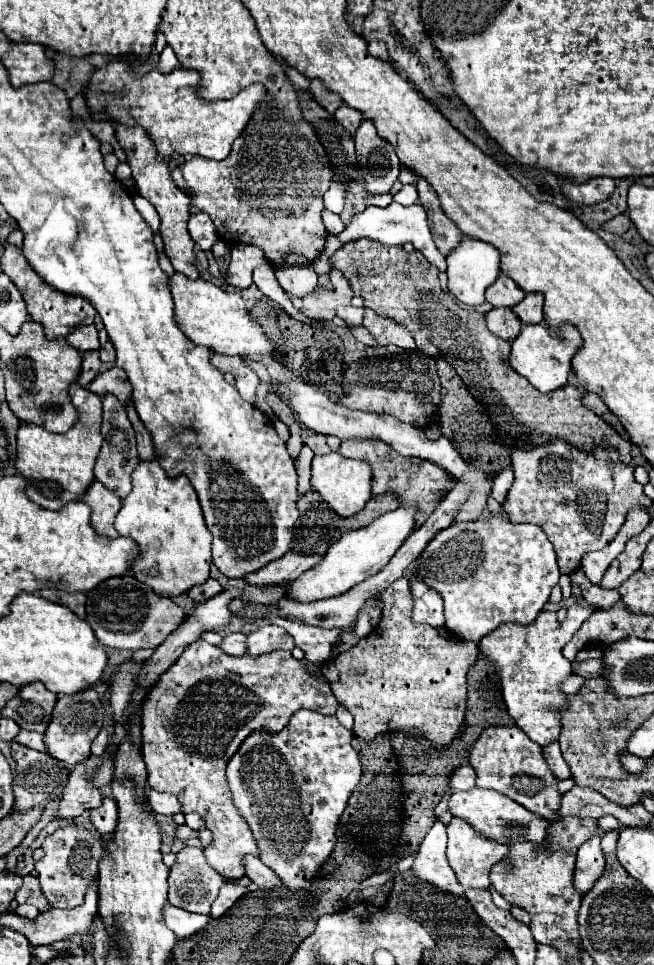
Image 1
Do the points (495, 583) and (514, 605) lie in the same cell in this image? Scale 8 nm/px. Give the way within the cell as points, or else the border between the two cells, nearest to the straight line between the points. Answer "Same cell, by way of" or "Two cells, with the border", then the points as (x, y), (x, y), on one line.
Same cell, by way of (511, 606)

